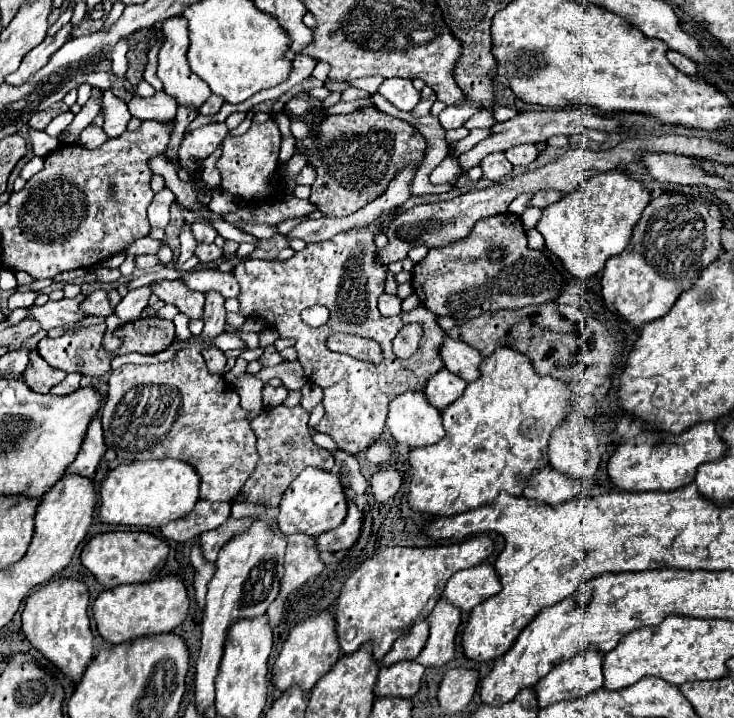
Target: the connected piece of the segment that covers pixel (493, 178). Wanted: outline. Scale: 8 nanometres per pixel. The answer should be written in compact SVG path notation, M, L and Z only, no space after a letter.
M494 152L488 154L482 162L480 162L482 170L484 170L484 178L490 182L502 182L510 172L512 172L512 164L506 160L504 152Z

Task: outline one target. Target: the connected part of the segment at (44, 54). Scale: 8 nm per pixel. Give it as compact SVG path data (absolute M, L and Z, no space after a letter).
M68 24L56 36L46 36L36 48L32 48L24 56L20 68L14 74L6 76L6 84L10 84L10 86L22 86L22 82L30 80L30 74L36 74L42 66L46 66L46 62L50 60L50 56L68 40L70 30L72 30L72 26Z

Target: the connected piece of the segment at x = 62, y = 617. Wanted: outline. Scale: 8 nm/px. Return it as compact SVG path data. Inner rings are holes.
M54 578L46 586L38 586L26 598L22 610L22 632L56 668L60 668L74 682L80 680L88 662L92 660L92 630L88 618L90 592L82 580Z

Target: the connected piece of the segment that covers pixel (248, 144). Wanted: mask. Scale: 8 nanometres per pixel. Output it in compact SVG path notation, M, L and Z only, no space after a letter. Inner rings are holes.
M268 118L262 124L252 124L250 130L242 136L226 136L222 140L222 154L216 160L216 168L222 176L220 188L238 196L246 202L254 200L270 200L280 194L282 186L276 186L276 170L278 170L278 152L280 152L280 128L274 118Z

